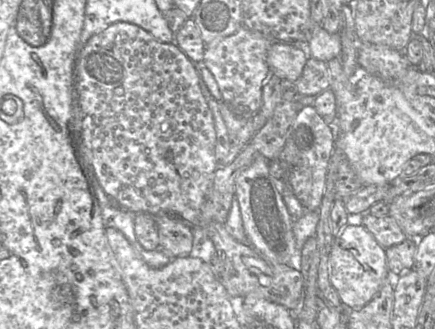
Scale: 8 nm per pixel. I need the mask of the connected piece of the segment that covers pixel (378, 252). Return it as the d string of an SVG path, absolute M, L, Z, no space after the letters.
M347 224L334 238L329 257L329 280L347 310L359 309L369 303L389 276L386 249L366 227Z

